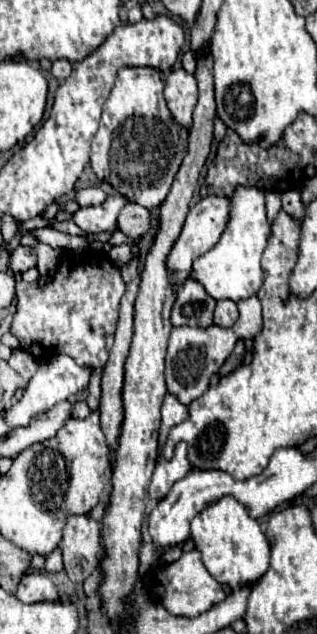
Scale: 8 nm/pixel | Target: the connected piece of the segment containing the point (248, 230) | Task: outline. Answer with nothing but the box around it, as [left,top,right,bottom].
[193,185,271,299]

